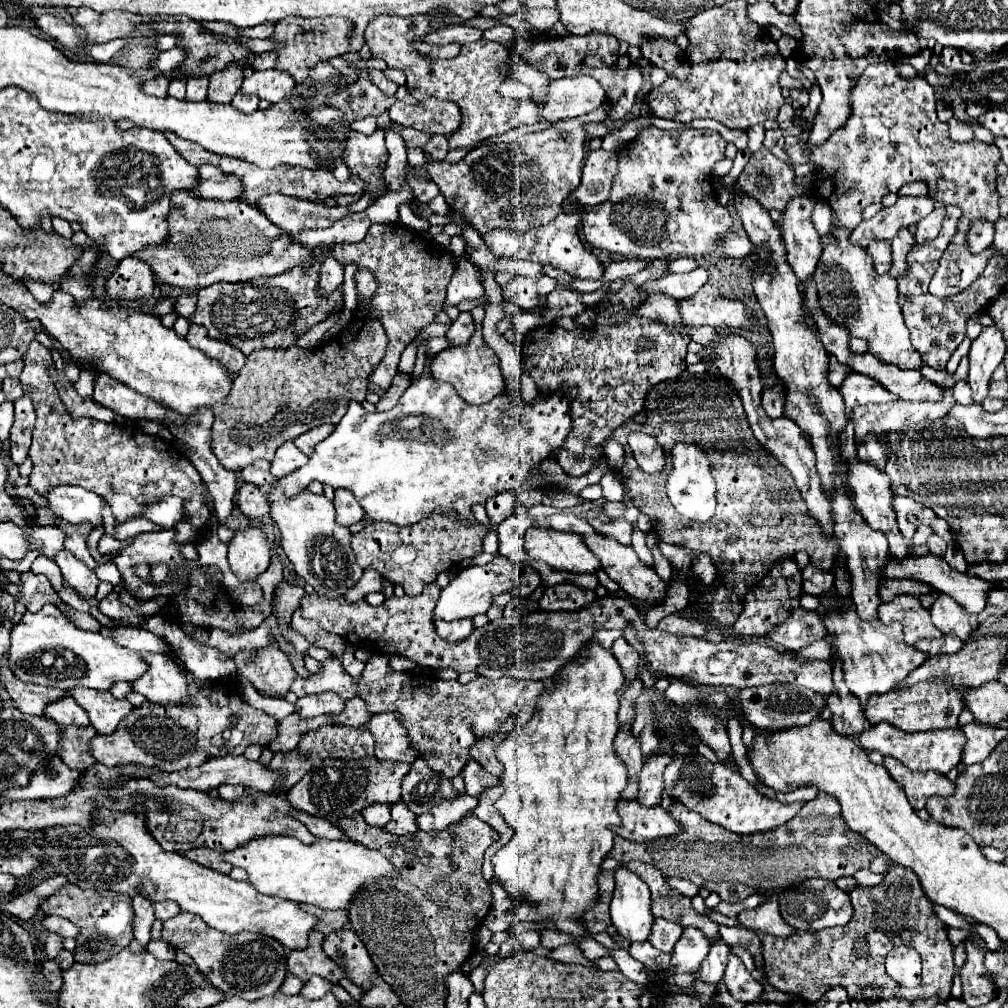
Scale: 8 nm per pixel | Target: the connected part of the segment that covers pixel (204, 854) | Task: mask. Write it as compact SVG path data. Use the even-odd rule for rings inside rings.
M209 847L191 849L191 859L199 861L201 865L207 865L207 867L211 867L215 871L221 871L221 873L229 873L231 871L231 865L227 861L223 861L221 851L215 851L215 849L209 849Z

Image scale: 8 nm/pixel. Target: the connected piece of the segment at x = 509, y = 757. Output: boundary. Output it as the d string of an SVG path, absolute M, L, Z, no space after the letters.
M593 645L585 663L579 665L577 661L571 661L553 679L559 679L561 685L557 685L553 693L539 697L531 721L521 729L517 727L495 747L495 755L505 767L501 779L505 793L495 807L515 829L515 835L491 857L491 861L497 881L516 903L519 921L543 921L543 929L571 933L577 939L585 939L591 935L583 925L583 915L599 901L597 875L601 863L613 849L617 833L613 833L611 827L621 825L617 803L627 785L627 769L613 751L613 739L619 731L617 689L623 685L623 673L611 651Z

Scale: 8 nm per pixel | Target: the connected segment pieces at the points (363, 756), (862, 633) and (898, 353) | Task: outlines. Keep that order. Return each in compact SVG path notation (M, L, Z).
M327 725L317 731L309 731L297 745L299 755L307 755L311 769L305 777L287 793L289 803L297 811L305 811L313 817L337 823L337 819L353 817L373 803L393 805L401 801L401 781L411 771L409 763L379 761L375 757L375 737L367 729L355 729L345 725Z
M853 605L843 615L835 615L833 611L833 615L825 619L825 627L827 631L835 631L835 647L839 651L837 657L843 659L845 667L845 683L851 693L859 697L863 707L873 693L885 693L893 687L899 687L907 679L907 675L929 657L929 653L923 653L903 641L903 631L899 623L863 623Z
M835 231L839 235L839 243L825 247L819 259L819 265L813 273L819 307L827 315L829 321L845 327L849 335L861 337L869 343L867 351L887 365L899 365L903 369L919 369L923 363L921 353L909 341L909 329L903 323L901 307L899 307L899 291L897 281L889 277L887 283L879 283L877 275L873 275L871 259L867 251L861 247L851 247L847 243L847 235L851 231Z

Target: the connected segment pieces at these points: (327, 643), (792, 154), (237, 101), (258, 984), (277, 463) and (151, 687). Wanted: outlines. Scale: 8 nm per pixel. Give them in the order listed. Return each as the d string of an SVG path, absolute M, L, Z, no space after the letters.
M297 609L297 611L293 613L291 629L295 629L297 633L301 633L311 645L329 649L329 651L333 651L337 657L341 657L343 651L345 651L345 641L343 641L339 635L331 635L331 633L327 633L317 621L305 619L301 609Z
M893 61L871 63L851 89L851 115L847 123L823 145L813 149L807 145L785 145L783 151L791 163L809 163L815 167L813 195L827 201L839 229L855 229L863 219L863 209L879 203L887 193L897 193L905 183L925 181L931 199L961 209L957 233L941 257L929 291L939 297L955 295L983 273L995 249L989 247L979 255L971 255L967 243L963 243L963 235L971 219L983 217L995 221L999 217L999 193L995 189L995 159L999 159L999 149L977 139L969 143L953 141L949 137L949 125L937 117L933 87L923 77L901 77Z
M237 93L237 95L233 97L231 105L233 105L233 107L235 107L237 111L241 111L241 113L249 115L249 113L257 111L257 105L259 105L259 99L257 99L255 95L241 95L241 93Z
M179 913L179 917L163 923L163 941L177 951L185 951L193 957L199 971L211 979L225 995L237 995L247 1001L255 1001L267 995L275 995L287 977L287 951L285 947L259 933L227 935L205 925L203 919L191 913Z
M285 441L277 449L275 459L271 461L271 473L275 479L281 479L281 477L289 475L291 471L307 465L307 461L309 461L309 457L303 451L299 451L293 441Z
M145 651L143 655L149 657L147 663L151 663L151 669L147 671L147 675L139 677L133 683L133 689L153 703L189 705L191 693L185 675L185 665L179 659L173 659L163 653Z

